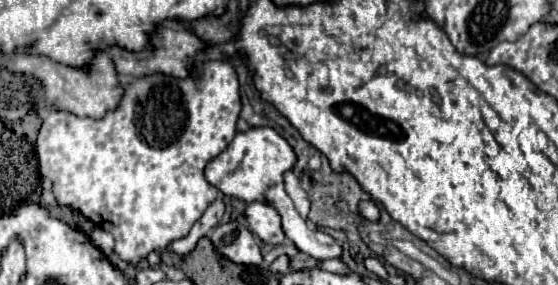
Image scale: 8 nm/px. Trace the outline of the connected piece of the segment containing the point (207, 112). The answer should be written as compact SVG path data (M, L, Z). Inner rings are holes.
M207 60L207 62L193 62L191 64L191 74L187 78L173 78L161 72L149 74L149 76L139 76L139 78L127 78L121 82L123 86L123 96L119 98L119 104L109 110L103 118L95 120L95 118L79 118L71 112L63 112L63 110L51 110L49 116L45 118L41 130L39 130L39 138L37 138L37 158L39 158L39 172L41 176L49 176L53 180L53 194L57 198L57 202L61 206L71 206L73 210L79 210L85 218L89 218L93 224L101 226L103 230L111 232L115 236L115 252L129 264L137 264L139 260L147 258L149 252L153 250L163 250L169 248L175 240L187 236L187 232L191 230L191 226L201 218L201 214L205 212L205 208L217 198L219 190L215 186L211 186L205 180L203 168L205 164L215 158L217 154L221 154L229 142L235 138L237 134L237 118L241 112L241 98L239 98L239 82L237 82L237 72L233 70L231 64L221 62L221 60Z

